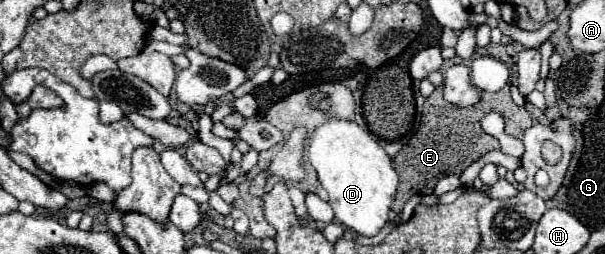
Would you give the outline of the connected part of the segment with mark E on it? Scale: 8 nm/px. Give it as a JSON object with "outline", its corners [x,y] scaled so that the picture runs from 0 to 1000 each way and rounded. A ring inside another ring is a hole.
{"outline":[[[724,339],[711,382],[701,398],[698,476],[688,531],[674,555],[671,579],[655,610],[651,657],[658,673],[660,728],[656,768],[648,799],[648,823],[658,839],[664,831],[668,799],[688,764],[709,768],[717,728],[737,689],[760,689],[777,642],[783,642],[793,610],[826,587],[823,547],[800,524],[793,500],[793,472],[808,437],[826,437],[835,461],[835,516],[840,531],[863,547],[866,516],[879,492],[876,445],[866,421],[856,421],[843,370],[843,350],[833,343],[823,362],[795,358],[795,394],[777,429],[757,429],[744,413],[732,382],[732,343]]]}

